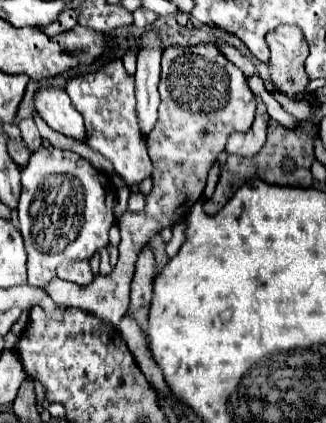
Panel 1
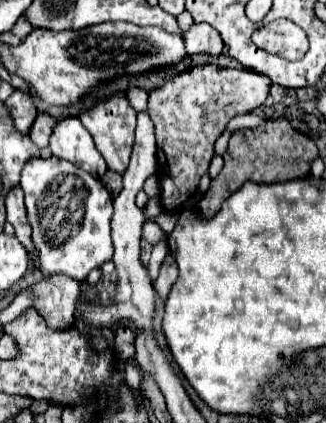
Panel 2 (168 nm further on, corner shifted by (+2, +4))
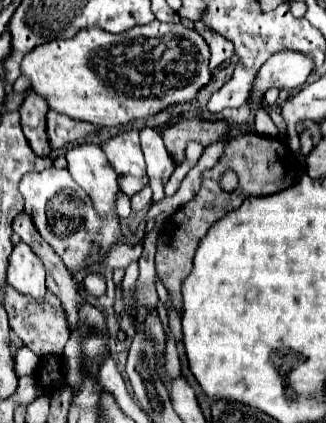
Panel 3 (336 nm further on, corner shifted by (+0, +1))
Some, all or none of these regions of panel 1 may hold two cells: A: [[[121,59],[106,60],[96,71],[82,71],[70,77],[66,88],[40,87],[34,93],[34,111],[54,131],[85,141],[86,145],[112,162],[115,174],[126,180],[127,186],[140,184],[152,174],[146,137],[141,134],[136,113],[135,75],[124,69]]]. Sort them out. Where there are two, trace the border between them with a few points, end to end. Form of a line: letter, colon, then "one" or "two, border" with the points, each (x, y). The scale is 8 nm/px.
A: two, border (65, 90), (72, 105), (81, 114), (85, 140)

